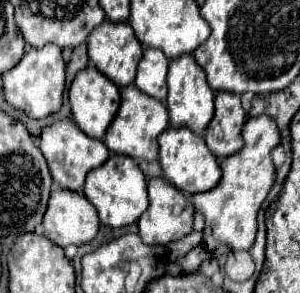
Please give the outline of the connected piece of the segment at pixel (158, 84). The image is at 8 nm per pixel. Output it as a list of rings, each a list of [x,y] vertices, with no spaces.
[[[148,48],[140,60],[140,68],[136,74],[136,88],[160,102],[166,100],[166,72],[168,58],[158,48]]]

